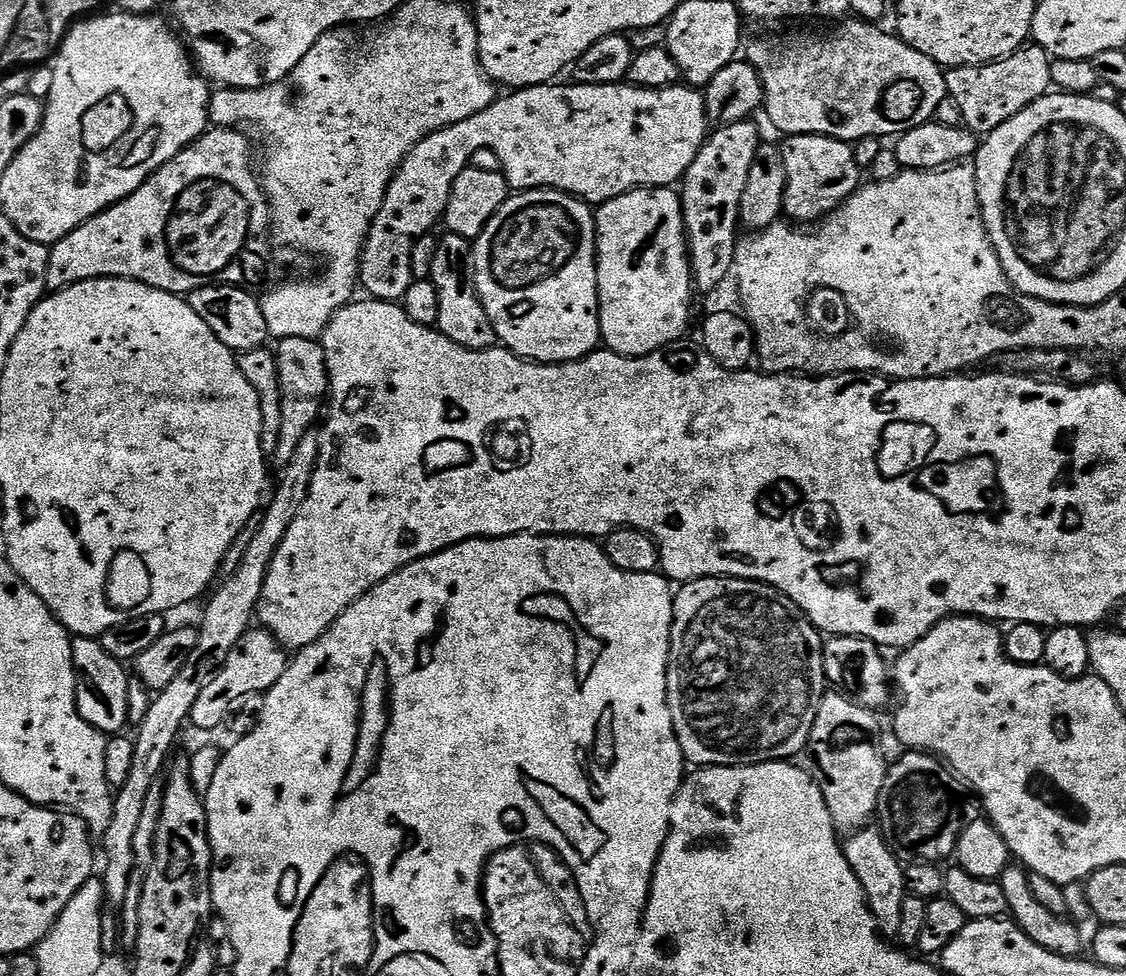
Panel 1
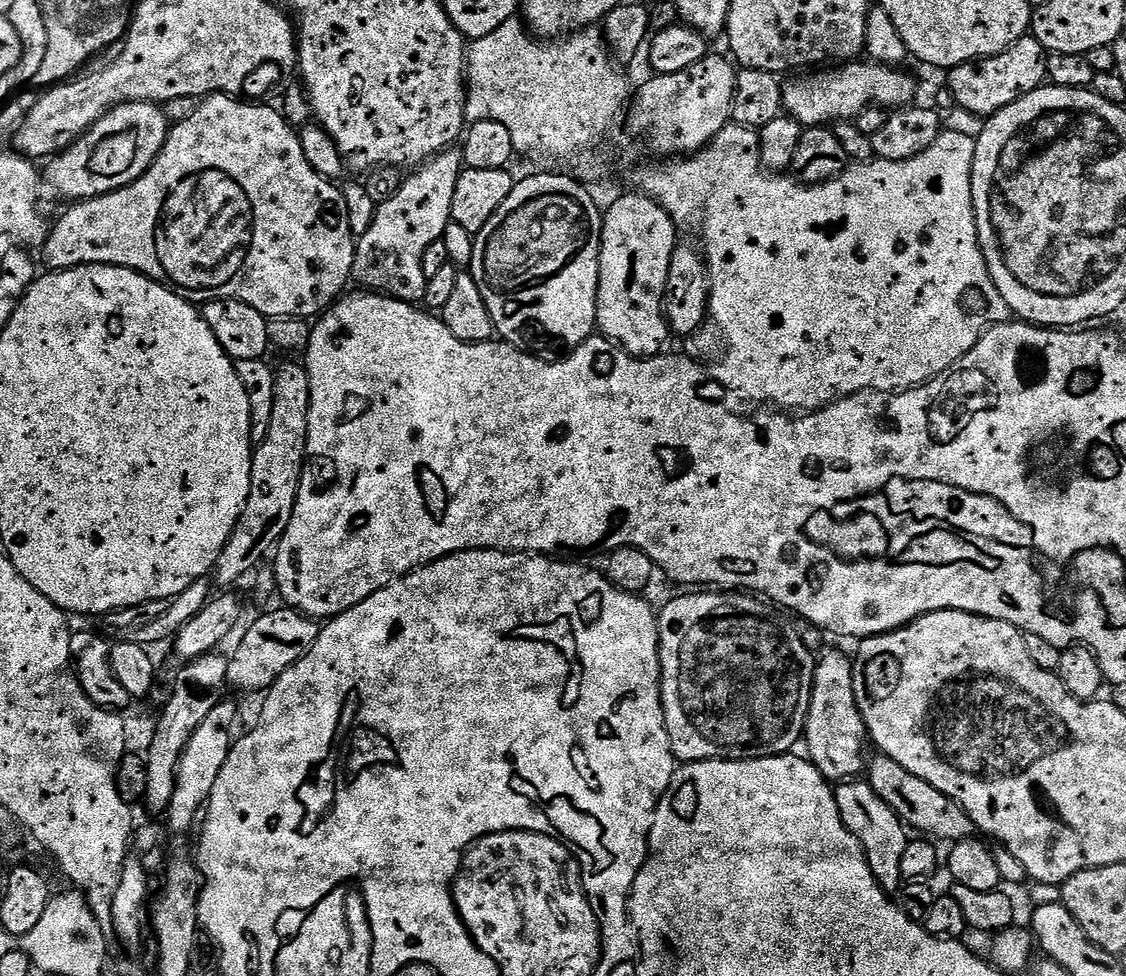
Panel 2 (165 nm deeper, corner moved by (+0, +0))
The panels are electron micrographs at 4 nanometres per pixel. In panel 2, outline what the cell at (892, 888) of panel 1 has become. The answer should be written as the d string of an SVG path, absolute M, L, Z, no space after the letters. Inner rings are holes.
M853 778L835 785L838 814L842 814L842 822L864 851L866 862L882 890L889 894L899 893L905 883L902 878L902 853L906 851L910 839L909 829L893 808L886 806L876 791L868 785L867 779Z

